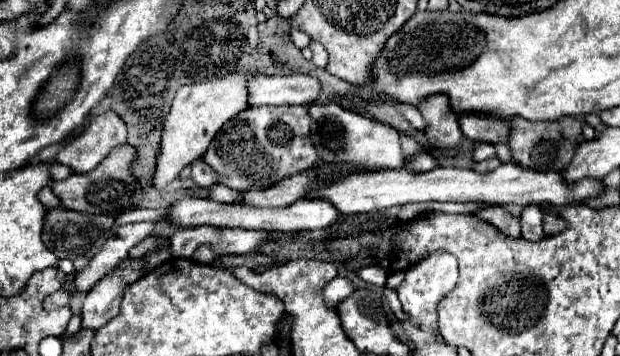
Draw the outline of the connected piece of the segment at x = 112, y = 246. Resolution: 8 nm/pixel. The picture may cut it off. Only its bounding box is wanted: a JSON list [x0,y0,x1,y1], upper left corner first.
[73,222,153,292]

